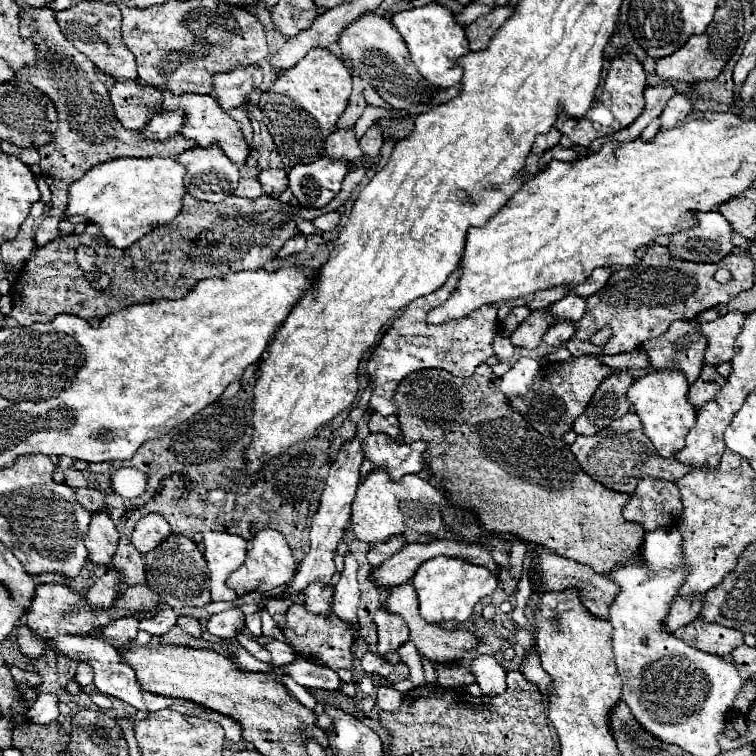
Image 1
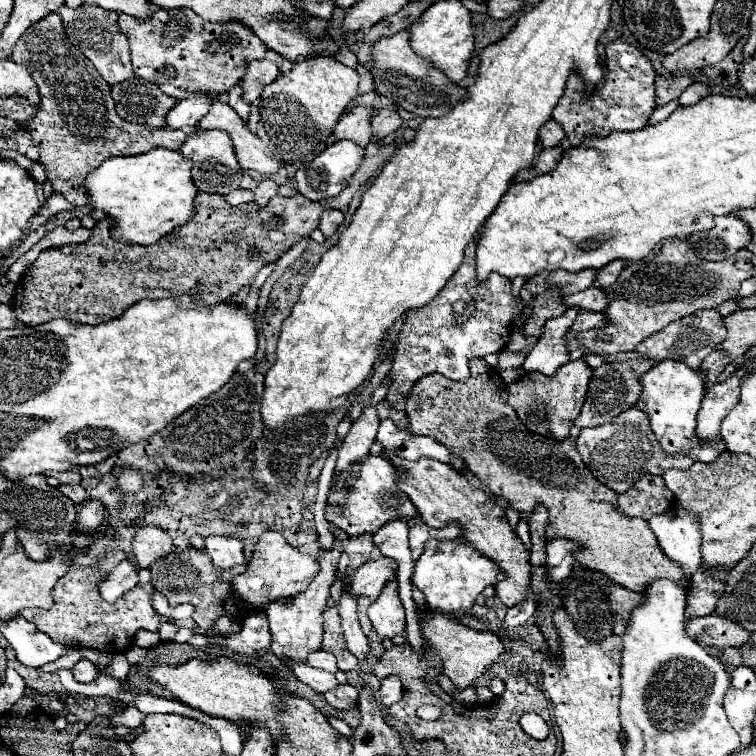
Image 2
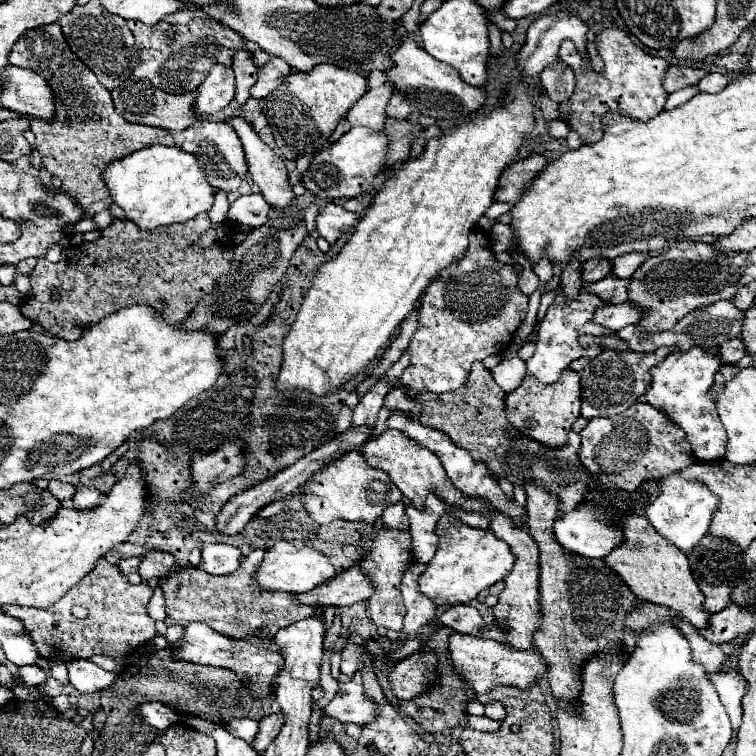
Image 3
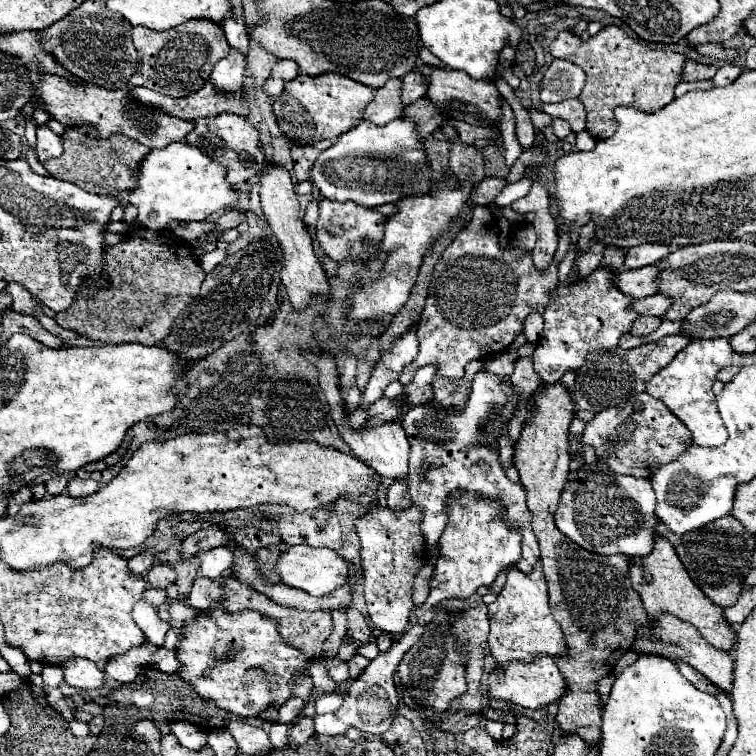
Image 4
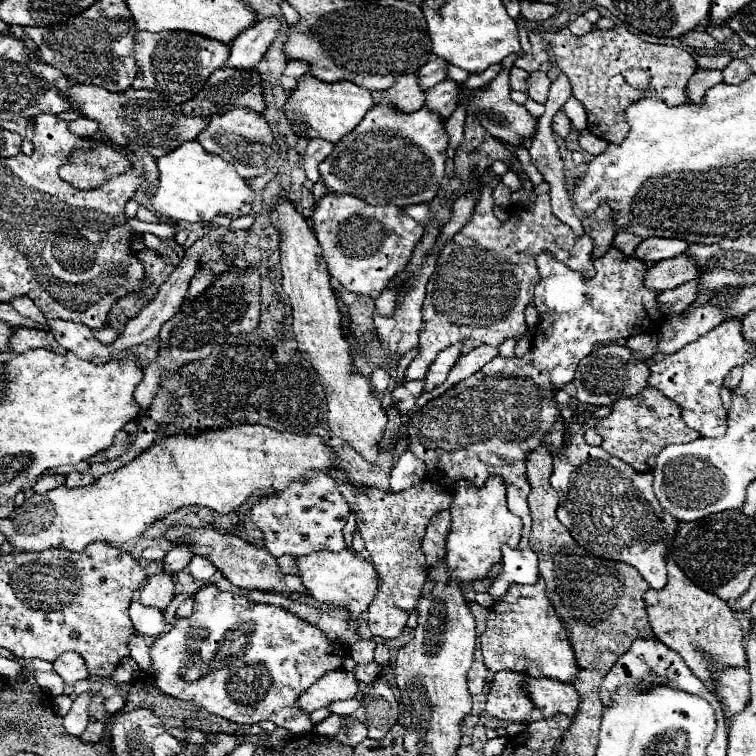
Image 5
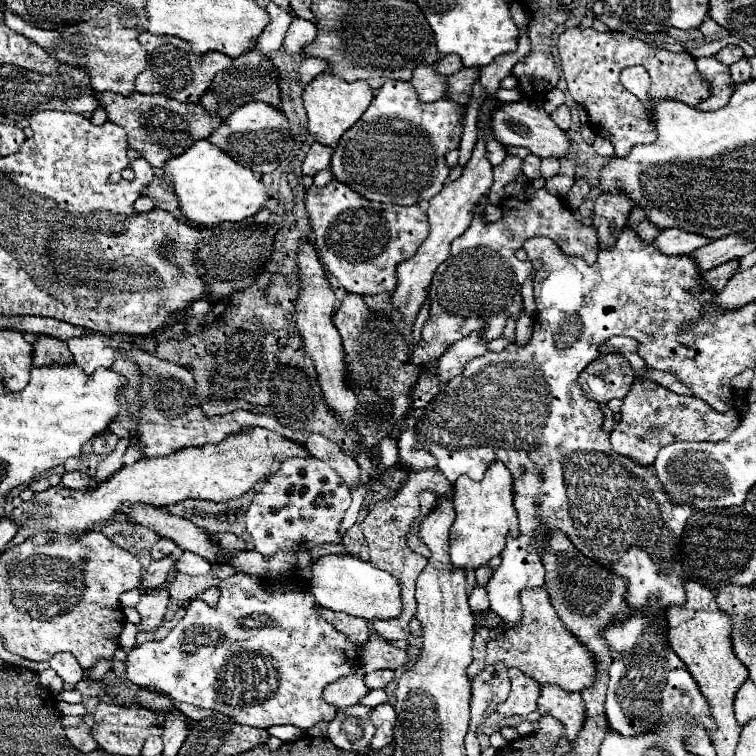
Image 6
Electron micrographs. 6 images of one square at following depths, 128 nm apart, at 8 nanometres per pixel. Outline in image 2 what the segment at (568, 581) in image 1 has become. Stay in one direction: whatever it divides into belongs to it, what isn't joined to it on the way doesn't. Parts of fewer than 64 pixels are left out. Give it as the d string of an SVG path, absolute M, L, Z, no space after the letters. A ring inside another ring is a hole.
M608 586L608 600L610 600L610 608L616 616L614 620L614 630L618 636L622 636L626 632L626 624L630 620L630 614L636 606L640 606L644 602L644 596L632 590L626 590L622 586Z

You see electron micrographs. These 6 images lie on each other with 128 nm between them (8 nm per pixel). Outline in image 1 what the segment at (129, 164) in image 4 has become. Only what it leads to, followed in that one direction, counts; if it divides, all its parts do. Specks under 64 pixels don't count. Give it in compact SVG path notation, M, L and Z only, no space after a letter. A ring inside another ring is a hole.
M34 8L24 14L20 14L20 34L22 40L30 40L36 48L38 62L34 66L26 66L20 72L20 80L26 80L40 92L44 92L56 112L58 112L58 126L52 132L50 144L38 146L40 152L40 170L46 180L46 184L52 190L52 212L50 212L50 226L60 222L60 214L64 214L68 206L68 188L76 178L82 178L90 168L96 164L122 158L122 156L168 156L178 158L180 152L194 148L194 140L184 138L182 134L176 134L164 142L160 140L148 140L140 134L140 130L128 130L124 128L112 108L108 86L102 84L96 76L94 64L78 52L66 36L60 32L60 26L56 22L56 12L50 8Z

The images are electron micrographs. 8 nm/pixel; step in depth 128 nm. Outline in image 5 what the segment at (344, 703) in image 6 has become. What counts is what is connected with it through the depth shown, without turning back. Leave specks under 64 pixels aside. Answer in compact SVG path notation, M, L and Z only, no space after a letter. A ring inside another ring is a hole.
M340 670L322 676L304 696L300 696L300 706L308 708L310 712L316 708L324 708L336 700L350 700L358 694L360 682L354 678L354 672Z

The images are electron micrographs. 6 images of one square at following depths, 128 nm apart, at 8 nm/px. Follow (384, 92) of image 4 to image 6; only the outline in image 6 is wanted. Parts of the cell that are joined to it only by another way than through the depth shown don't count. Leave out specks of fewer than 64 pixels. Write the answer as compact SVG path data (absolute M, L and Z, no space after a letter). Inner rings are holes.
M418 66L410 84L414 84L420 100L434 102L434 100L444 98L446 88L448 88L448 78L438 74L432 66Z

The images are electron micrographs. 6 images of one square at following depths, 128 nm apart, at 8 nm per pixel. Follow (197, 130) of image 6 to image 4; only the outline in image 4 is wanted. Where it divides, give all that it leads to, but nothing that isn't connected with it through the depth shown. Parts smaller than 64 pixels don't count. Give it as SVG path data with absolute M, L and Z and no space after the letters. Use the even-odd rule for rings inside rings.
M46 74L40 78L40 82L36 82L36 90L34 90L32 98L36 98L36 96L40 96L44 100L44 110L54 120L58 120L66 126L82 126L82 124L94 126L102 138L112 136L112 134L124 134L124 136L148 146L150 150L166 148L170 142L184 140L196 126L196 122L168 116L154 108L146 108L144 104L134 100L130 88L106 90L106 88L100 88L90 82L76 84L68 78Z

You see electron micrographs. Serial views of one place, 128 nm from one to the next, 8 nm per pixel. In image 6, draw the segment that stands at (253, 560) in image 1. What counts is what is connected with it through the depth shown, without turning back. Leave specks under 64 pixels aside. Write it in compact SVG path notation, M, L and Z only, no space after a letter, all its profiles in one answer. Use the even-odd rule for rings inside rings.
M324 556L316 560L310 590L320 606L334 612L344 612L348 616L366 620L390 620L402 614L400 582L392 574L378 570L370 562L364 562L356 556Z

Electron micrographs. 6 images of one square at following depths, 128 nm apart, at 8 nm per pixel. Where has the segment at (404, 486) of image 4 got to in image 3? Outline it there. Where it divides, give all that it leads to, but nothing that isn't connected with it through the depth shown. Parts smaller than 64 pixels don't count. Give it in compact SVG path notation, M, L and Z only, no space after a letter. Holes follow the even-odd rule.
M404 502L390 504L382 514L382 522L388 524L390 528L408 528L408 516L404 512Z

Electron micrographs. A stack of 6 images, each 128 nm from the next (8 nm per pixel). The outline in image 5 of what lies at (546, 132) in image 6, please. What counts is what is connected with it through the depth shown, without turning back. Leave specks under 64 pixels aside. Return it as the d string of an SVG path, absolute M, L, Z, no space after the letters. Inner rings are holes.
M514 54L514 56L508 56L508 58L502 62L500 74L486 86L488 92L476 90L476 92L472 94L472 98L468 100L468 106L466 106L466 108L468 108L468 114L474 114L474 116L480 120L480 124L484 124L484 128L488 128L488 132L490 132L494 138L498 138L498 140L502 140L502 142L506 142L506 144L512 144L512 146L520 146L520 144L526 142L528 138L534 138L536 128L538 128L538 118L534 118L534 116L526 110L526 106L516 104L516 102L510 98L508 74L510 74L510 68L514 66L514 60L516 60L516 58L518 58L516 54Z

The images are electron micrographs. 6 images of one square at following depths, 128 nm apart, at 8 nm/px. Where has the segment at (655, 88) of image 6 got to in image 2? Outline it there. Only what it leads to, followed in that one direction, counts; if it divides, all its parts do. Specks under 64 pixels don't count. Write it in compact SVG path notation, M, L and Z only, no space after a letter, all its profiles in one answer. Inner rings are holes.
M616 38L614 42L606 44L606 60L608 60L606 82L593 90L590 98L586 96L583 79L578 73L572 72L568 77L564 94L552 112L552 118L558 124L562 124L568 140L584 136L592 130L598 136L604 136L612 130L626 130L626 132L640 130L648 124L648 118L656 108L656 92L654 92L656 72L652 62L644 56L642 50ZM632 78L636 78L636 82Z

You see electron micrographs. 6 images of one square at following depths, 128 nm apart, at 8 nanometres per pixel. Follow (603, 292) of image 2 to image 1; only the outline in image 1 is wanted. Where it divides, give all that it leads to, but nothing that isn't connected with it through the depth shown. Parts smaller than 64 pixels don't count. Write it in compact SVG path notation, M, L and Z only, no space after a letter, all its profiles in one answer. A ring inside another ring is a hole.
M568 294L562 300L554 302L550 306L550 310L554 312L554 316L558 320L574 320L574 322L578 322L586 314L586 298L576 296L576 294Z

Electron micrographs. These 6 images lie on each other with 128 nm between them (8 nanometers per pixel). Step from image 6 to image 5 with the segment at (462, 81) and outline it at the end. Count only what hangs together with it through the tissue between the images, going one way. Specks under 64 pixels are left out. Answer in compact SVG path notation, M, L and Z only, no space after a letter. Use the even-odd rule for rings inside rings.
M442 80L426 92L426 106L438 112L442 118L448 118L458 106L460 84L454 80Z

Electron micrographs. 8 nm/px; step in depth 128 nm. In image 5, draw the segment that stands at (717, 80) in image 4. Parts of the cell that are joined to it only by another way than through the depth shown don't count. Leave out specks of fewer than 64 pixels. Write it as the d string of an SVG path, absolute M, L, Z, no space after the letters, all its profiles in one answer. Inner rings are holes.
M732 60L732 64L728 64L728 68L724 68L724 82L738 84L738 82L746 80L750 74L752 74L752 70L748 68L748 64L744 60Z

